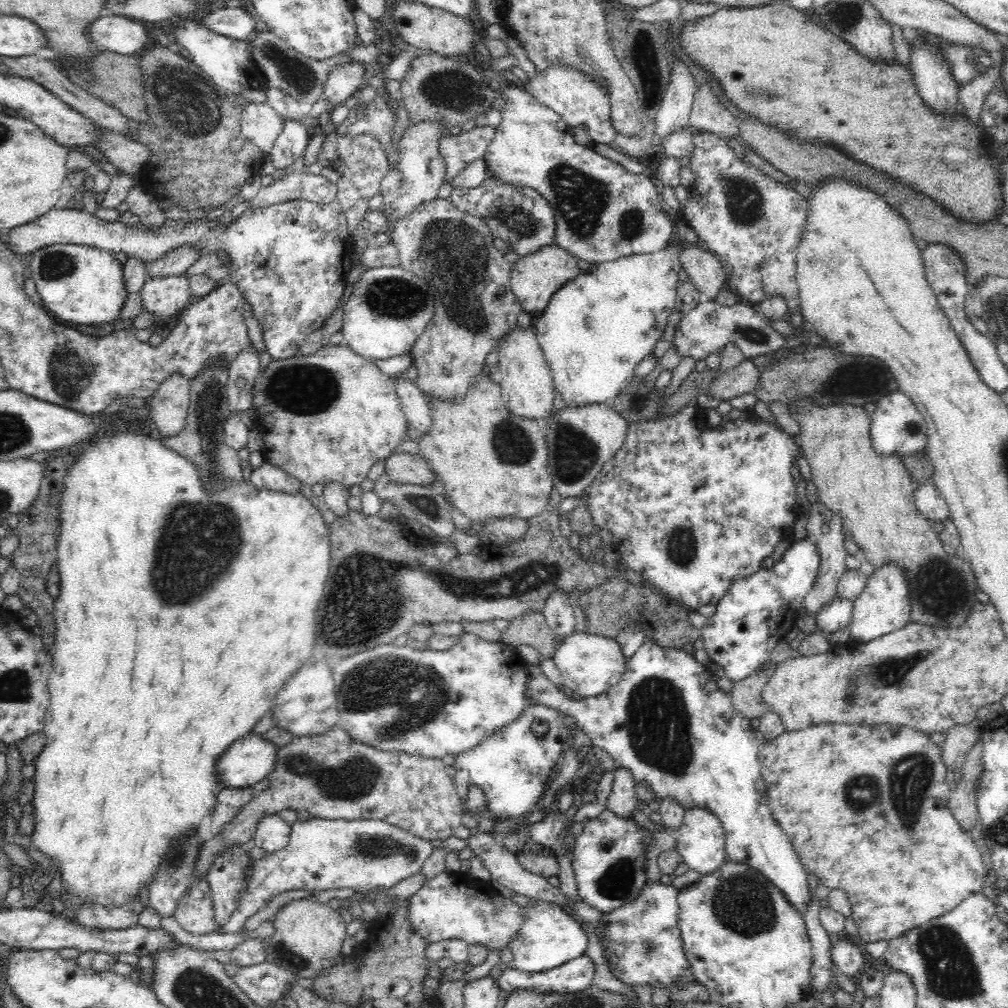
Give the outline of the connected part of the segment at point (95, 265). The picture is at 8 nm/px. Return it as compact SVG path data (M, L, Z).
M50 244L30 252L28 266L43 308L60 320L106 324L119 318L120 308L127 298L126 287L122 281L123 266L111 252L86 245Z

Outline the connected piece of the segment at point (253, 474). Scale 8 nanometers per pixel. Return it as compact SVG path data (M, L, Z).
M264 463L256 470L248 469L248 480L257 490L270 490L287 496L302 496L302 483L294 476L288 476L270 464Z

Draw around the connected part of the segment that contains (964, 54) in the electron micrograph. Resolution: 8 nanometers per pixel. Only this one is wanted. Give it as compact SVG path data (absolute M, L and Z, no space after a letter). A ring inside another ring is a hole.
M905 31L903 38L909 47L910 54L924 43L928 43L930 47L936 47L944 57L944 61L950 65L950 73L960 89L977 76L984 74L992 64L990 52L981 46L970 48L961 44L952 44L929 32Z

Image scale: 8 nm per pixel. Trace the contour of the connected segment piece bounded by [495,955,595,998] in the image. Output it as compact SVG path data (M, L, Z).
M584 955L574 961L566 962L562 966L542 973L528 973L510 966L504 970L497 970L495 976L499 990L505 992L506 998L508 998L514 992L534 992L535 994L548 994L549 996L582 992L591 986L594 972L592 960Z

